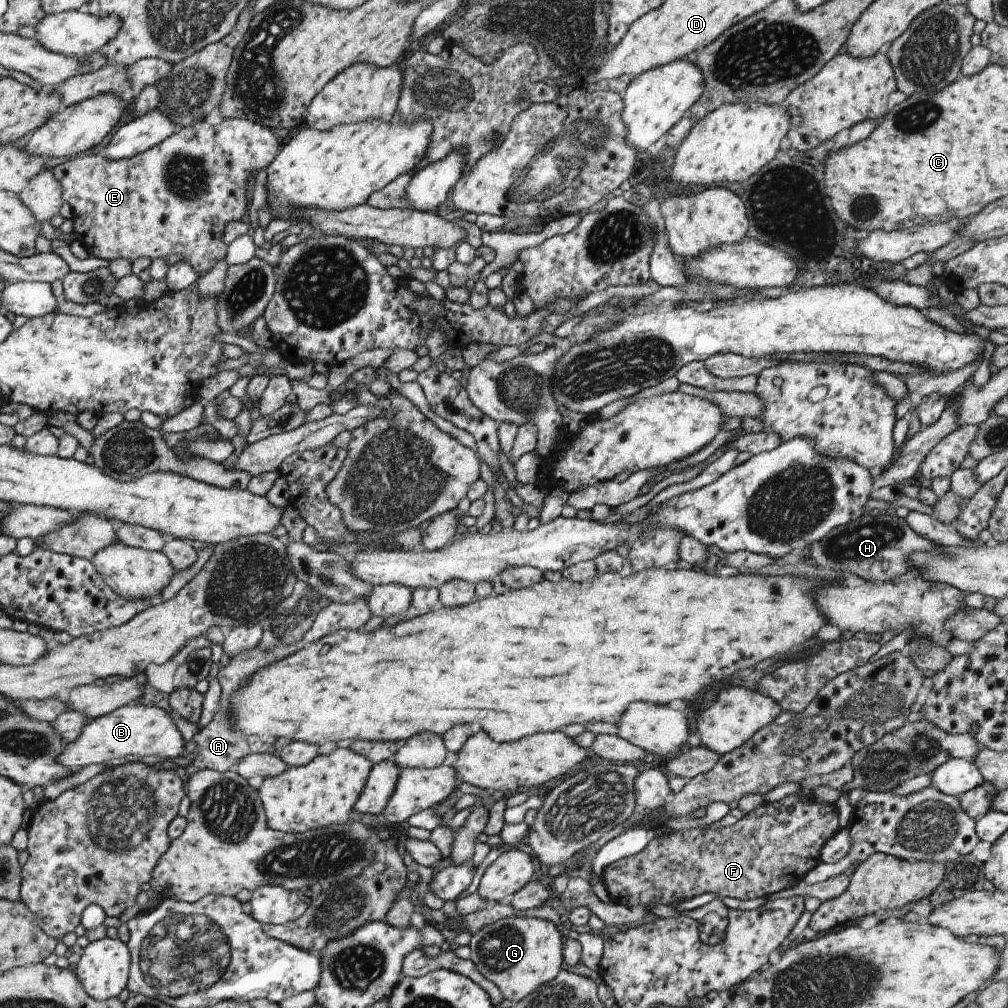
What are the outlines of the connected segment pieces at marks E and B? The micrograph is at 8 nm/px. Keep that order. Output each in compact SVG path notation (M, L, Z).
M231 117L225 118L223 122L218 125L210 125L205 120L200 120L193 125L188 125L178 132L163 140L160 144L134 155L130 158L107 160L107 156L103 155L104 152L98 154L86 154L70 157L70 160L62 164L58 164L53 168L54 176L59 180L63 190L63 200L68 201L72 208L71 214L73 220L73 232L76 237L86 248L87 252L92 257L102 258L108 262L115 261L118 258L130 259L131 261L136 258L165 258L169 254L182 254L183 260L188 261L192 268L197 272L198 276L204 276L213 268L216 262L225 258L228 245L222 240L224 228L231 220L240 220L246 212L247 199L246 199L246 182L248 177L254 170L259 171L261 168L269 166L274 160L274 157L279 153L280 142L278 138L272 134L272 130L265 127L260 122L251 121L247 117Z
M128 704L117 708L108 714L92 719L82 728L81 735L76 740L66 743L57 762L71 770L82 769L90 764L102 764L108 760L120 760L124 756L186 756L186 742L171 716L156 706Z

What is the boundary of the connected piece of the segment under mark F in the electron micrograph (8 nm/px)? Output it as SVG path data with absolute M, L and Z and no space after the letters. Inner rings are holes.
M796 793L788 795L773 803L764 803L750 811L735 824L727 827L715 828L713 825L706 827L671 831L662 838L654 838L646 848L636 854L621 858L609 864L600 875L610 900L614 903L633 907L643 907L654 904L670 904L690 900L700 894L716 894L718 899L739 898L752 900L762 898L789 889L803 880L804 875L819 866L820 851L839 830L838 809L815 798L803 801Z

